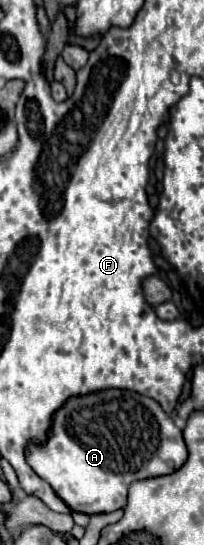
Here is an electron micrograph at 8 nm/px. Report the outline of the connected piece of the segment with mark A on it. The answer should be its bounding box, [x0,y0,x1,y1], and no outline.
[27,390,187,514]

